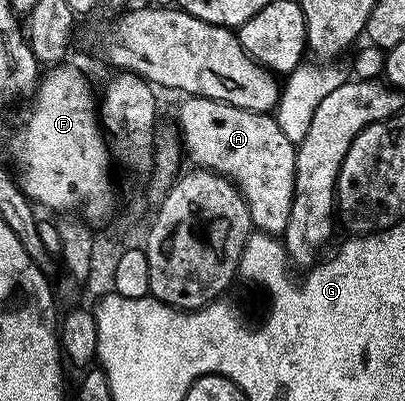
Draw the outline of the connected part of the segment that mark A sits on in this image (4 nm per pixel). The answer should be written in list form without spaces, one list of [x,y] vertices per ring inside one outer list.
[[[187,96],[185,100],[178,109],[185,160],[187,157],[197,168],[211,169],[229,179],[245,199],[250,224],[257,232],[281,234],[288,227],[288,215],[292,215],[298,151],[295,142],[280,131],[277,116],[244,111],[203,97]]]

